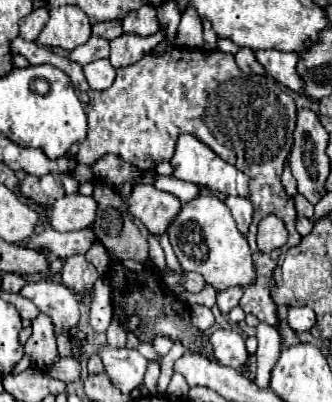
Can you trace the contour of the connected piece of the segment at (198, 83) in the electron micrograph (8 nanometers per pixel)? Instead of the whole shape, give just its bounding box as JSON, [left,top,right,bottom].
[76,47,302,331]

